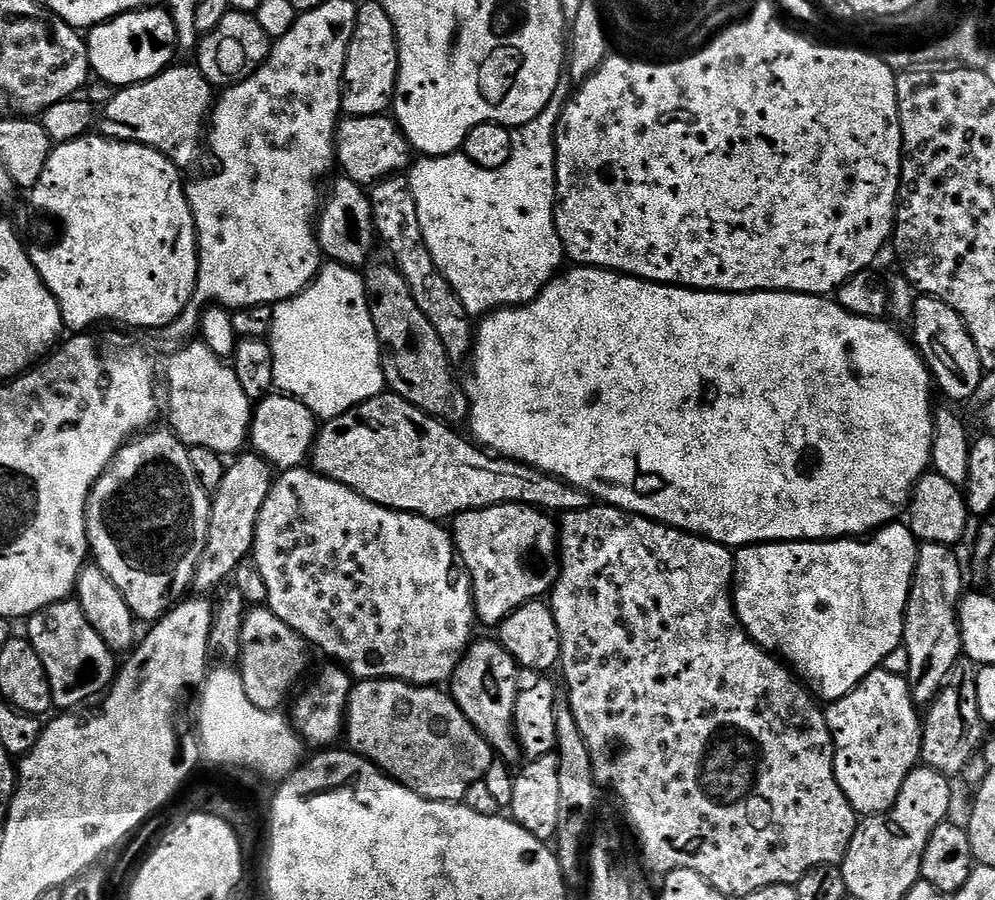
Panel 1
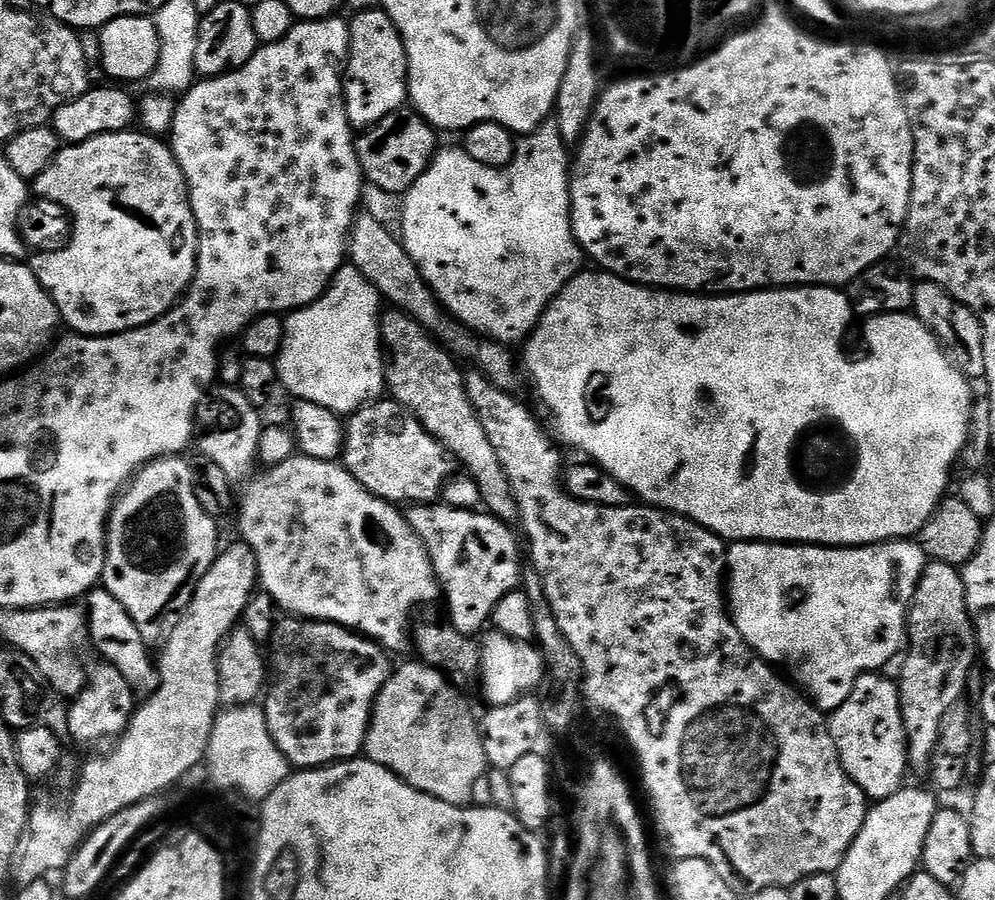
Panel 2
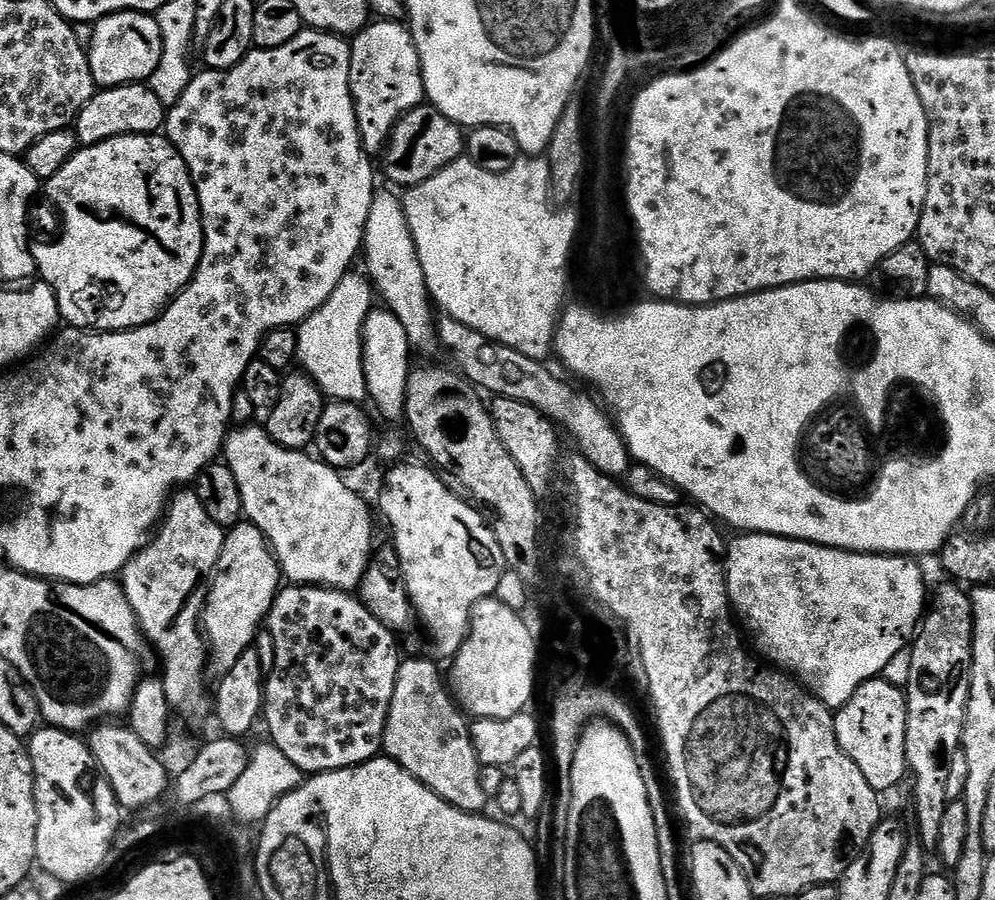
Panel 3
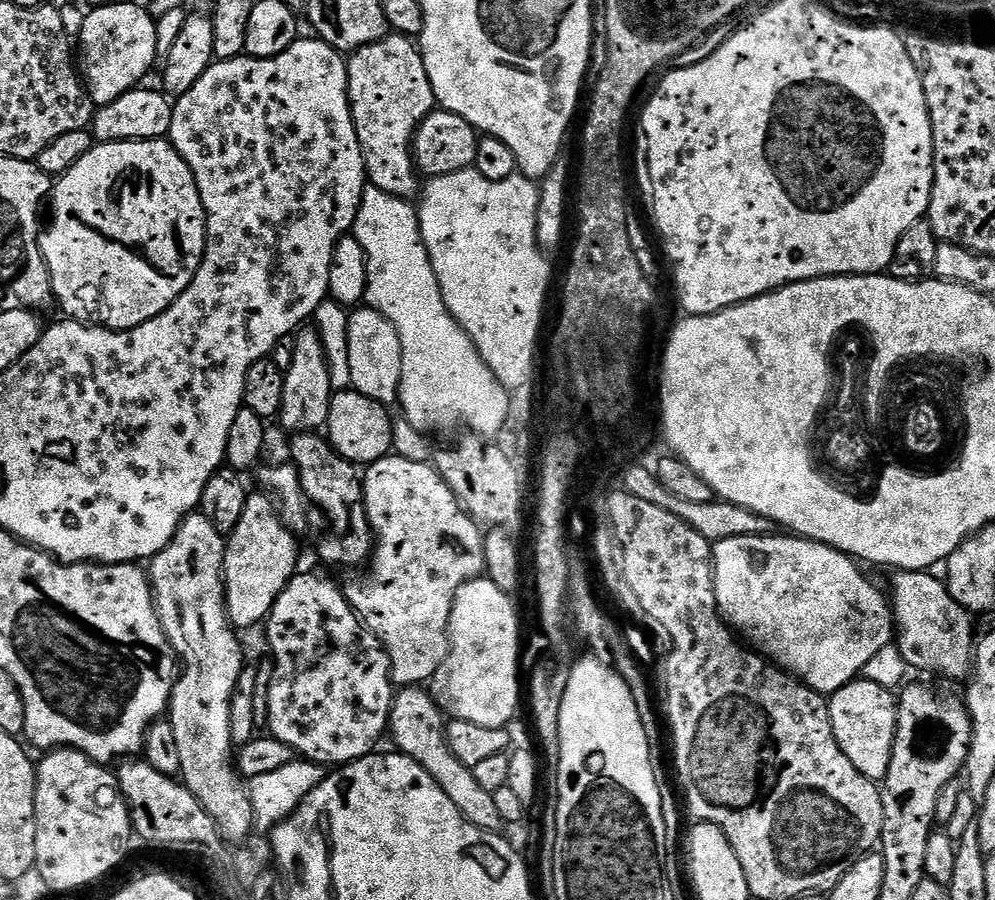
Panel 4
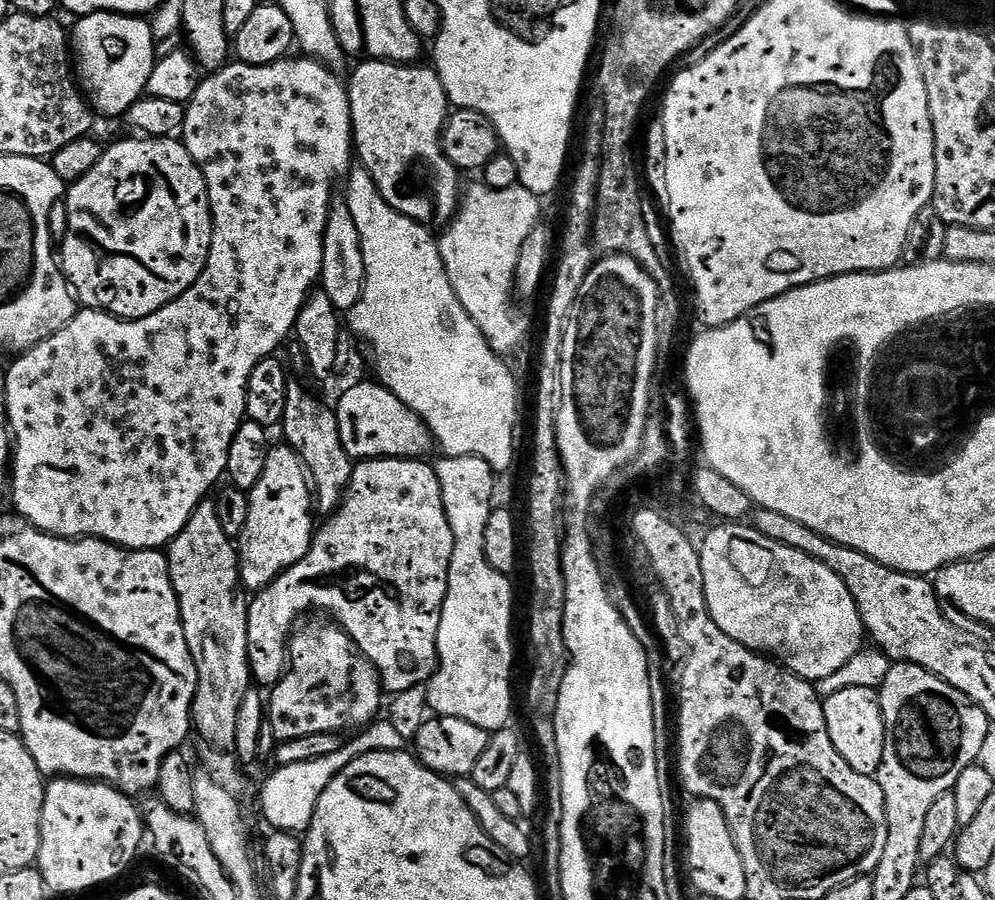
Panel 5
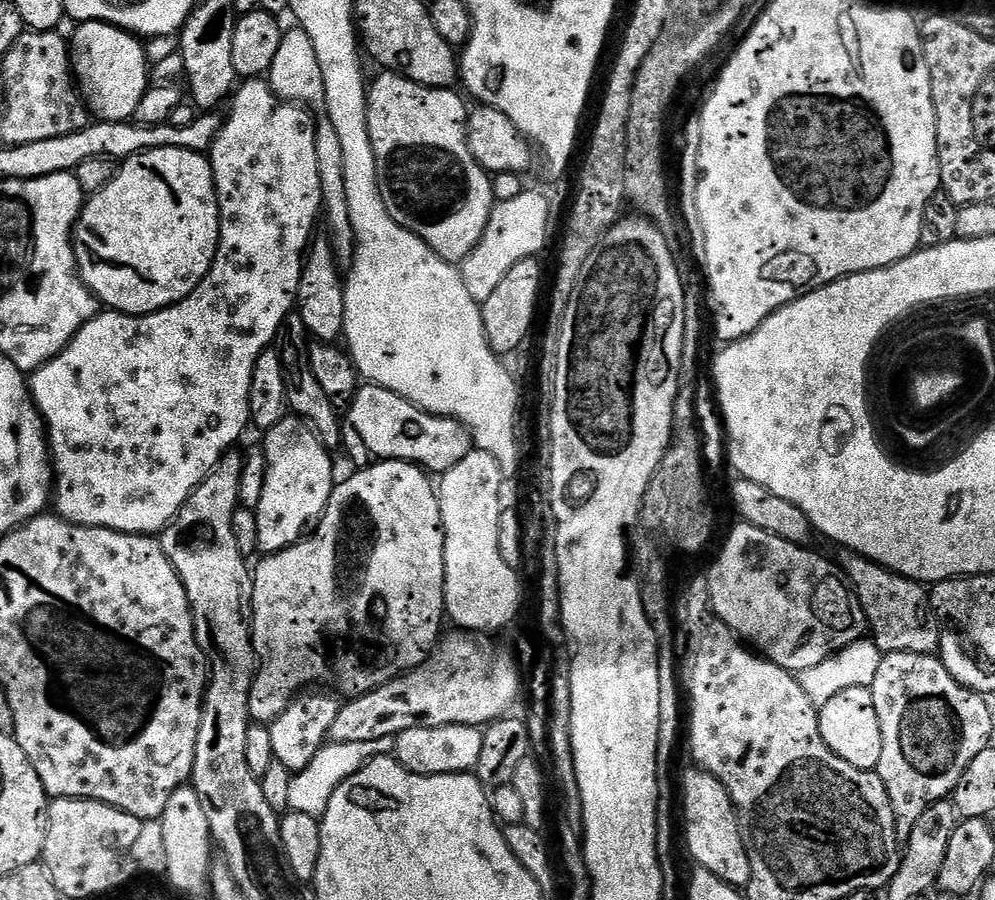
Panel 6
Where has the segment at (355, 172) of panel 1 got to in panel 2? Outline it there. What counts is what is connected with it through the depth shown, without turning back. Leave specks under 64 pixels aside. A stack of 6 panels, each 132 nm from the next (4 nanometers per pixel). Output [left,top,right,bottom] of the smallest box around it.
[356,110,437,194]

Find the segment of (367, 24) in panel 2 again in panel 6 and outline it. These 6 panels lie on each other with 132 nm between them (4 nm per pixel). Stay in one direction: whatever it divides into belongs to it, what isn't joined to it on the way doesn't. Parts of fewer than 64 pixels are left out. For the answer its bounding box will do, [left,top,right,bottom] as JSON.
[367,70,494,262]

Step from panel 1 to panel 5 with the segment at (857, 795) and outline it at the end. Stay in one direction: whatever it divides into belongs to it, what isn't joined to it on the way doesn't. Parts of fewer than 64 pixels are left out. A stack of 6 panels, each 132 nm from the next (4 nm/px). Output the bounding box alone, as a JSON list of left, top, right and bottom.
[823,686,886,777]

